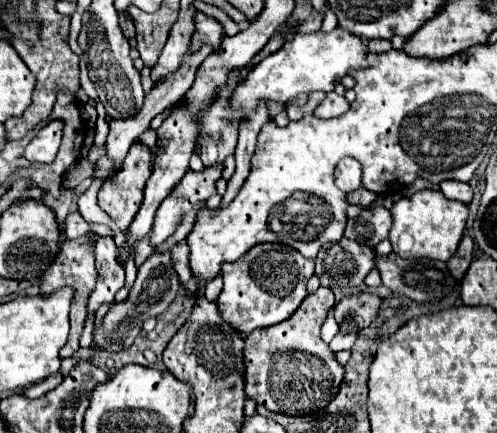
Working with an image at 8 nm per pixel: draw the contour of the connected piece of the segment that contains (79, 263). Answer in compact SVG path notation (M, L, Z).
M66 240L56 262L46 270L42 282L40 282L40 292L42 294L50 294L62 286L72 286L76 290L74 300L72 300L72 310L70 310L70 336L66 346L60 350L60 358L70 358L80 350L80 336L84 330L84 322L86 322L86 300L88 294L92 292L92 286L96 282L96 268L94 268L94 258L88 258L88 250L84 250L84 242L80 240Z

